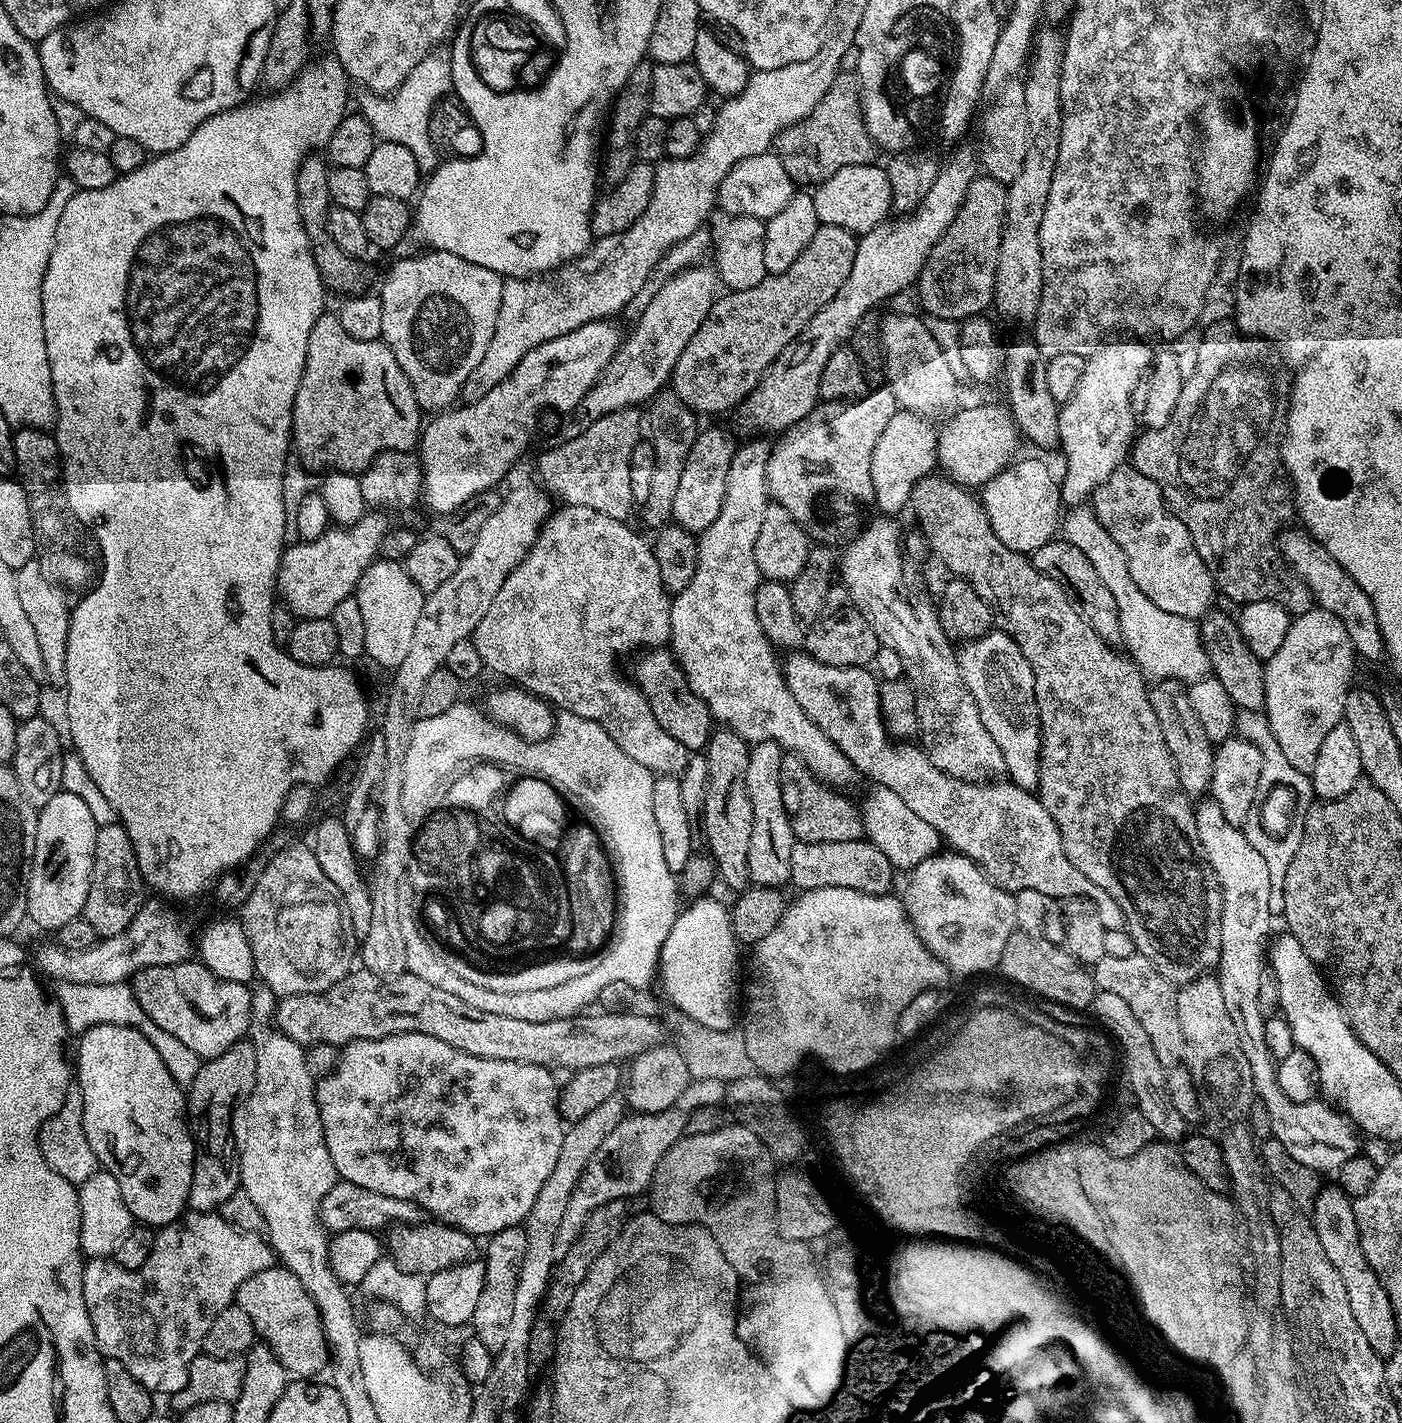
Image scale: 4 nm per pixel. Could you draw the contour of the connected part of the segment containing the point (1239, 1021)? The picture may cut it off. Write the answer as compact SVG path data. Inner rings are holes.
M1211 798L1201 799L1194 811L1200 852L1214 870L1224 899L1222 950L1218 965L1220 989L1222 998L1226 998L1236 1017L1236 1025L1240 1027L1242 1054L1246 1054L1246 1062L1250 1062L1255 1095L1266 1104L1270 1112L1272 1136L1286 1146L1286 1154L1290 1154L1290 1158L1302 1162L1302 1166L1310 1166L1310 1170L1315 1172L1335 1173L1346 1158L1354 1158L1361 1151L1356 1141L1357 1129L1343 1112L1323 1099L1306 1102L1291 1100L1282 1090L1276 1072L1278 1064L1266 1042L1266 1012L1261 1007L1260 996L1266 992L1266 949L1270 944L1268 931L1274 920L1270 910L1270 866L1266 866L1266 858L1250 846L1243 831L1226 820L1219 802Z

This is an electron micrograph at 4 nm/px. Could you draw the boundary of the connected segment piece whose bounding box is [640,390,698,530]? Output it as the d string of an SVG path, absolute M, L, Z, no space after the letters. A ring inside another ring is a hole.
M671 390L658 392L648 407L650 408L648 416L646 412L646 436L654 449L654 469L649 495L646 502L640 505L640 512L643 522L652 528L651 530L658 530L671 521L675 491L678 490L679 479L682 478L685 460L696 441L698 418Z

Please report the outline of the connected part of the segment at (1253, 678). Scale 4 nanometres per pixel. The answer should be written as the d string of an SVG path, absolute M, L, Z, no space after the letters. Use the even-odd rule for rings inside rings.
M1213 610L1199 621L1198 627L1211 675L1216 676L1218 682L1222 682L1226 694L1230 694L1237 709L1246 712L1261 711L1266 702L1265 661L1258 659L1254 650L1246 646L1239 623L1233 617L1231 620L1226 613Z

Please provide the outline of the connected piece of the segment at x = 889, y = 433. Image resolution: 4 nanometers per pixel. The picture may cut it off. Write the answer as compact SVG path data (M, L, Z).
M897 409L894 417L886 424L885 430L879 436L874 451L870 456L870 478L872 486L873 503L877 504L877 511L887 516L896 516L902 508L911 501L913 486L915 486L922 477L931 475L937 467L937 438L939 431L937 427L930 426L931 421L927 417L922 417L916 412Z

